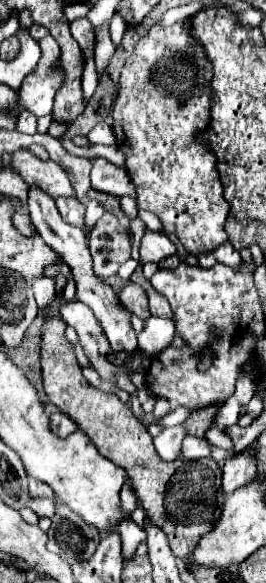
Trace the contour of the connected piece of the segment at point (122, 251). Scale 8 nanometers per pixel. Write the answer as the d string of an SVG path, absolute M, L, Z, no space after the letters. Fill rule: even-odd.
M107 211L89 235L89 251L95 275L101 279L115 277L119 267L131 257L131 235L127 235L119 219Z

